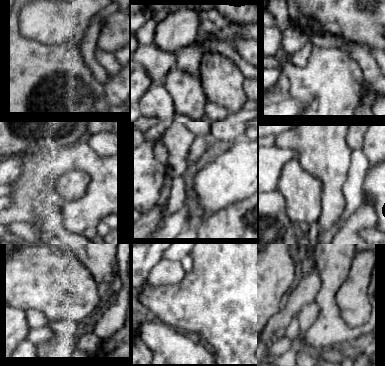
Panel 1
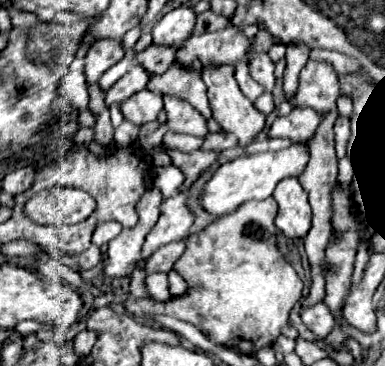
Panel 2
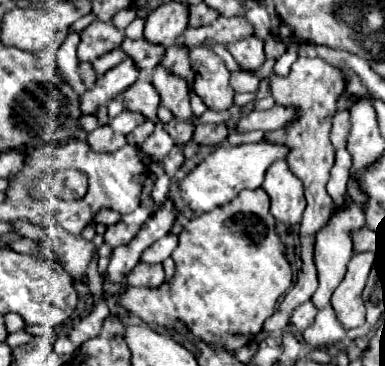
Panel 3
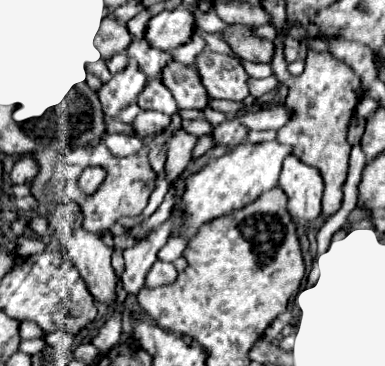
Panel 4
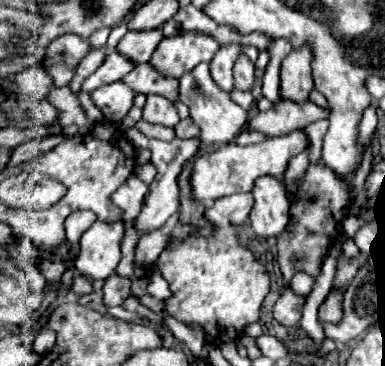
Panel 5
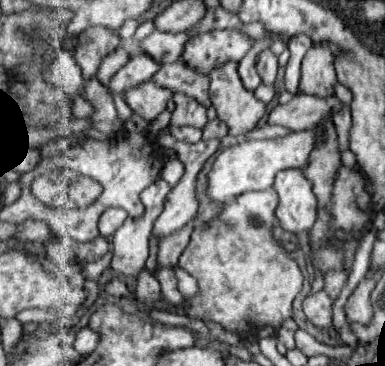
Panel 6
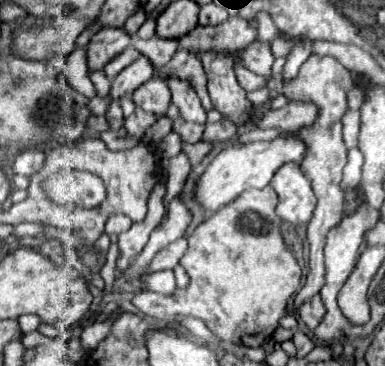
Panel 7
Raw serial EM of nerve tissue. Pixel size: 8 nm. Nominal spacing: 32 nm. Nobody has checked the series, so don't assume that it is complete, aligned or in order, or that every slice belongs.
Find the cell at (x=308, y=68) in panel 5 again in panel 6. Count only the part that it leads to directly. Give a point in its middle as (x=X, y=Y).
(x=319, y=76)

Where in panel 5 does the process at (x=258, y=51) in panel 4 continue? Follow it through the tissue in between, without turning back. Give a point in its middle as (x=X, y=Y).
(x=244, y=70)

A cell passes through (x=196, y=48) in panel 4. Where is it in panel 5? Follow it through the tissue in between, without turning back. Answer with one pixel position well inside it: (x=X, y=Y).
(x=143, y=80)

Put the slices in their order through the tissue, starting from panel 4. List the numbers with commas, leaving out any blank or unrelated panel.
4, 1, 3, 7, 2, 6, 5

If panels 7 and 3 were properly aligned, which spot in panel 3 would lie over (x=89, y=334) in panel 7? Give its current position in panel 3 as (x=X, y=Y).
(x=73, y=332)

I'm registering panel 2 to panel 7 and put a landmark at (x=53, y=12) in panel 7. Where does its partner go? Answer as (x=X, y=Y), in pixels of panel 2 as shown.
(x=60, y=17)

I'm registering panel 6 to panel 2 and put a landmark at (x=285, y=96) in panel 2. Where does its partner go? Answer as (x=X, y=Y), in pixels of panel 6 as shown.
(x=285, y=86)

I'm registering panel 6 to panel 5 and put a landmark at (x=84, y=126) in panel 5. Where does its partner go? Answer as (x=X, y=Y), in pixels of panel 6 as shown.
(x=114, y=126)

